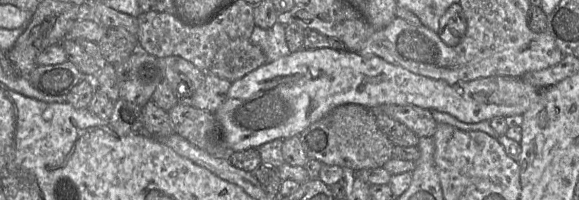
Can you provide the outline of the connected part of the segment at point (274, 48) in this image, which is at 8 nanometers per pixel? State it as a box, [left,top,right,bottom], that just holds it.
[250,22,291,63]

